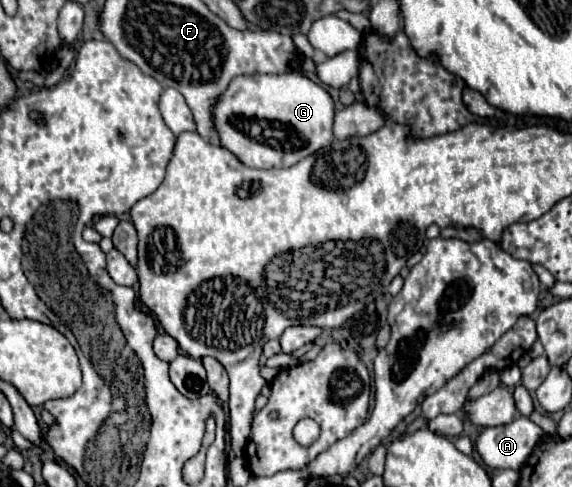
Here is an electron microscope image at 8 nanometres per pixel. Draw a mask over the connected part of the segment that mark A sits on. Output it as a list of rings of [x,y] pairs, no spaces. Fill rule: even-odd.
[[[517,416],[509,424],[483,428],[475,448],[483,462],[495,470],[519,470],[545,432],[527,416]]]

